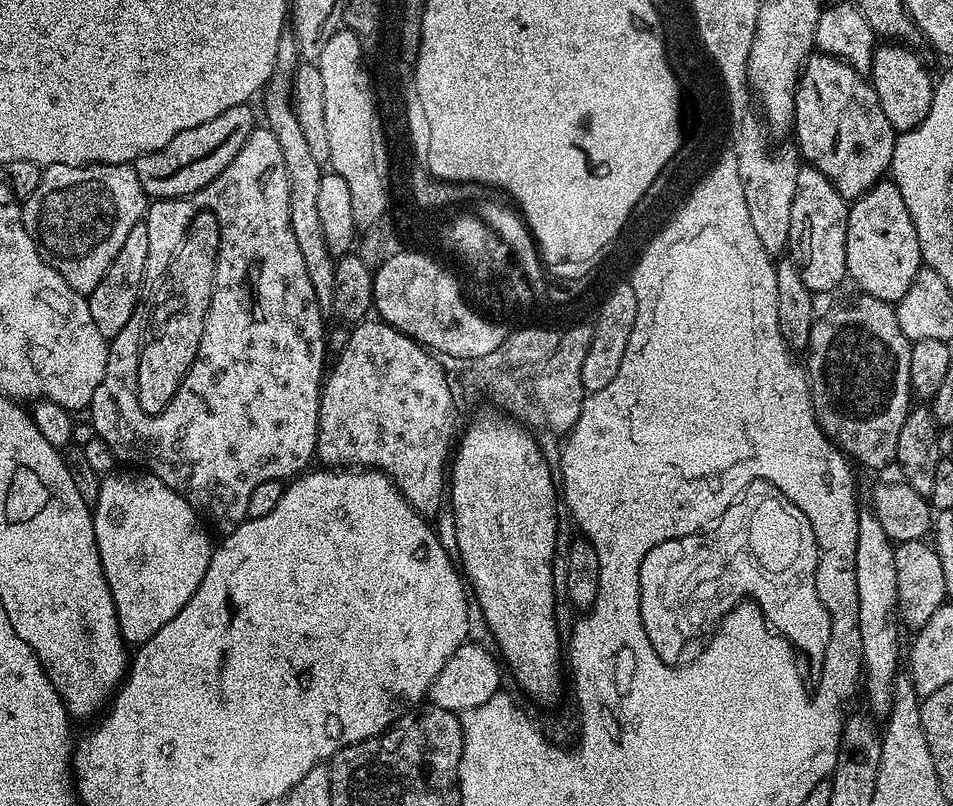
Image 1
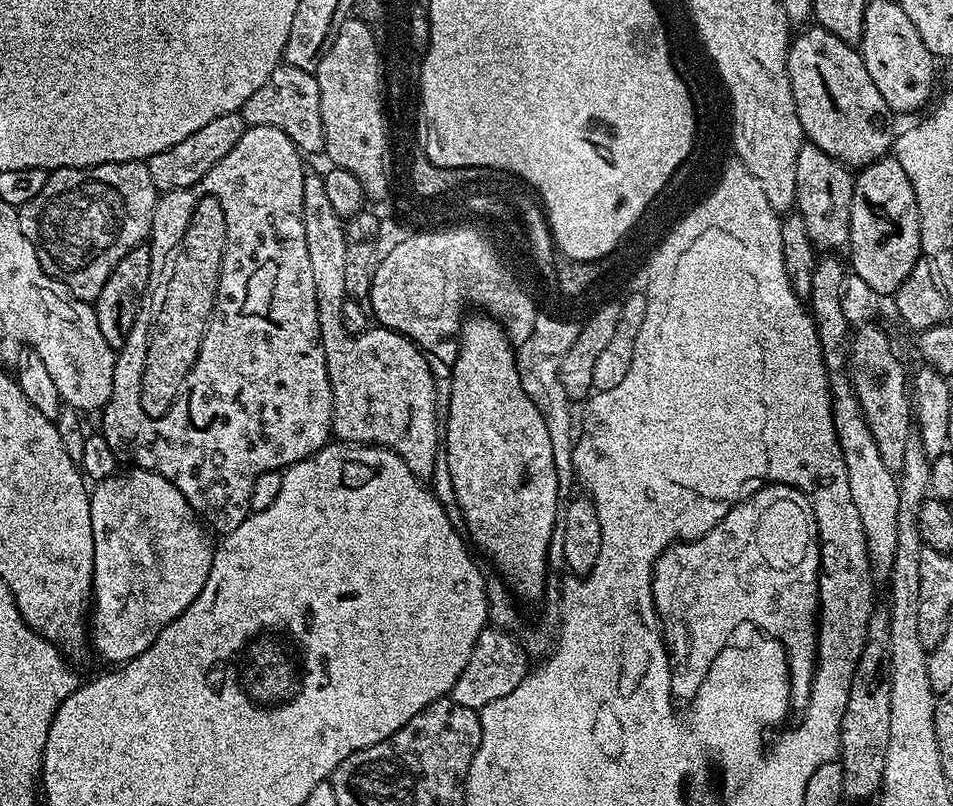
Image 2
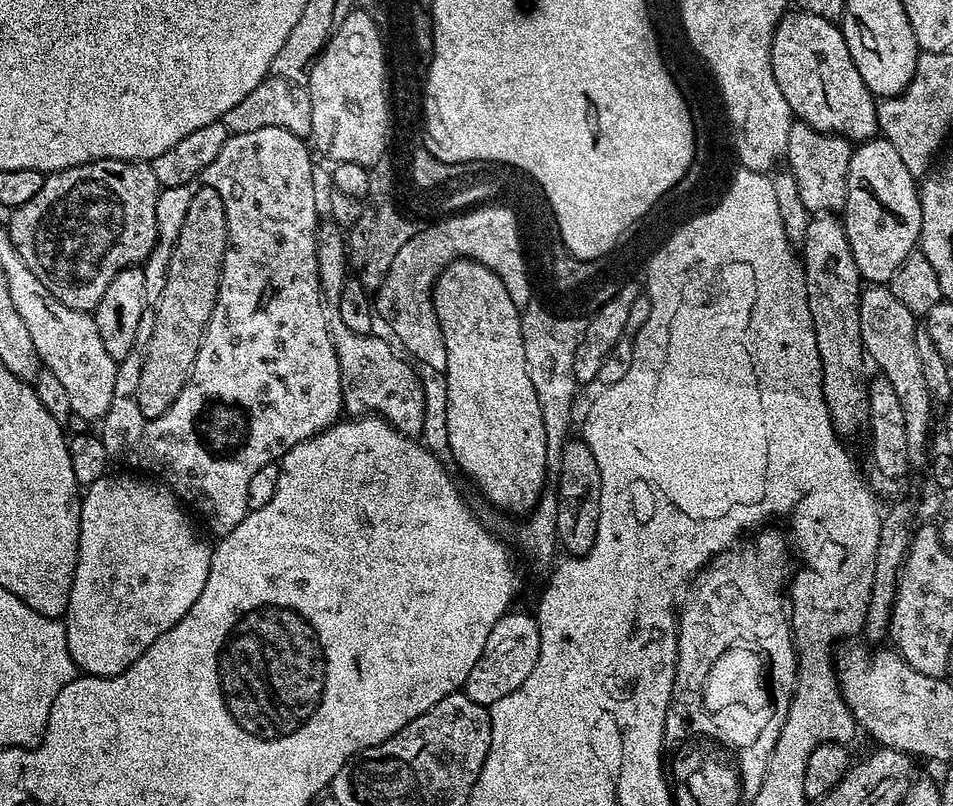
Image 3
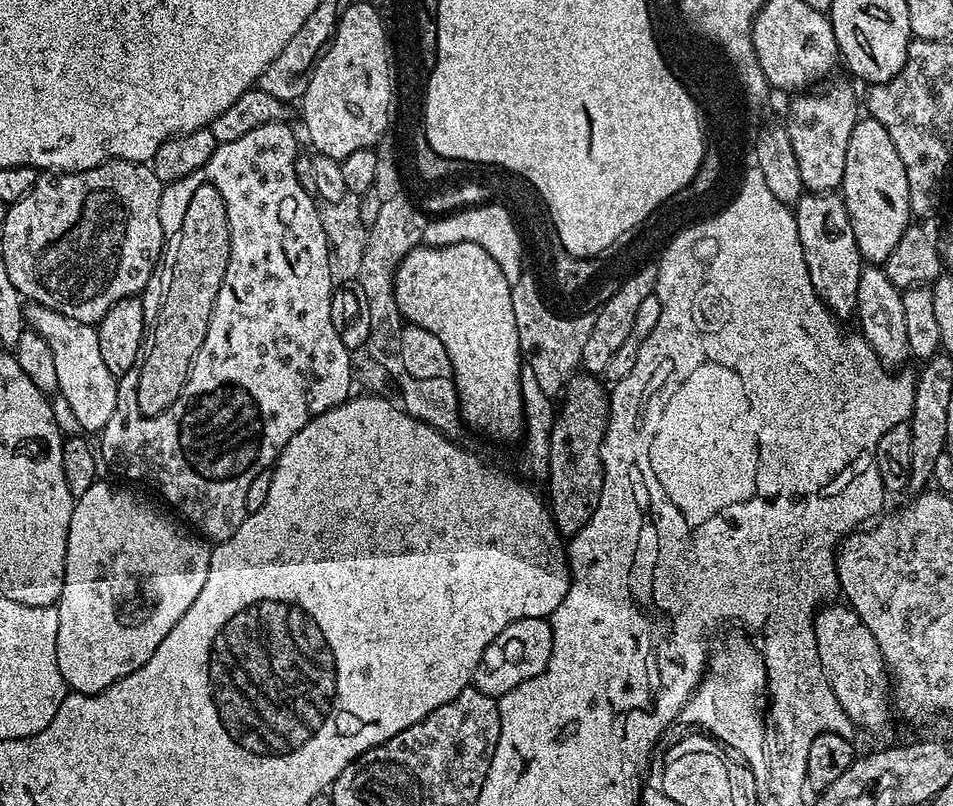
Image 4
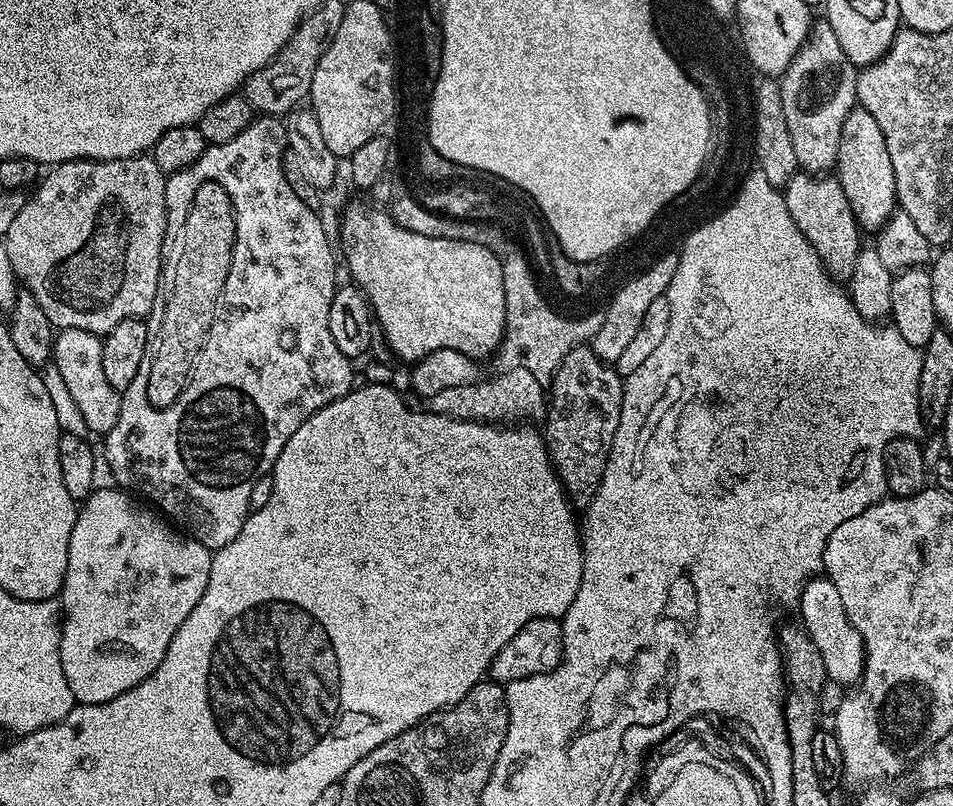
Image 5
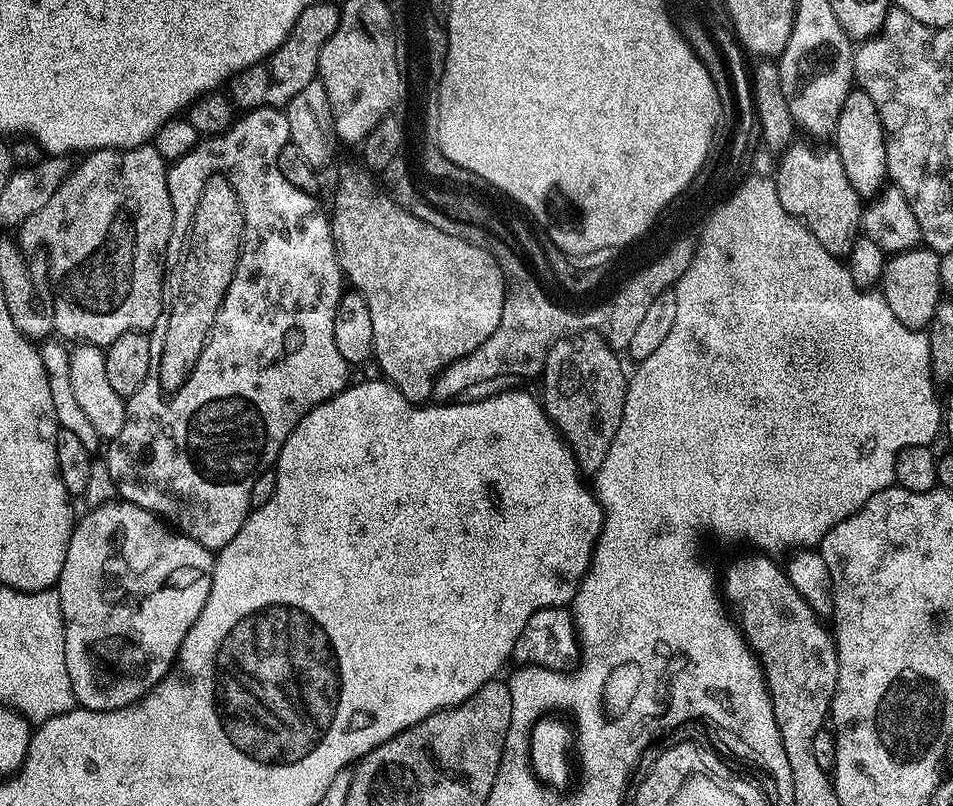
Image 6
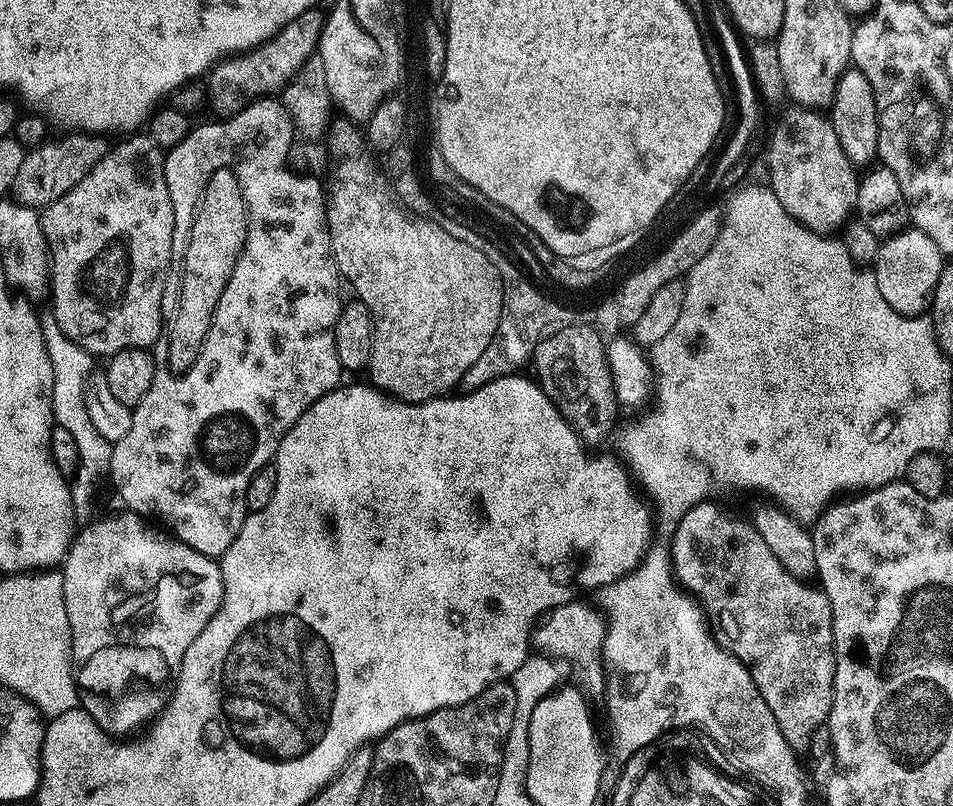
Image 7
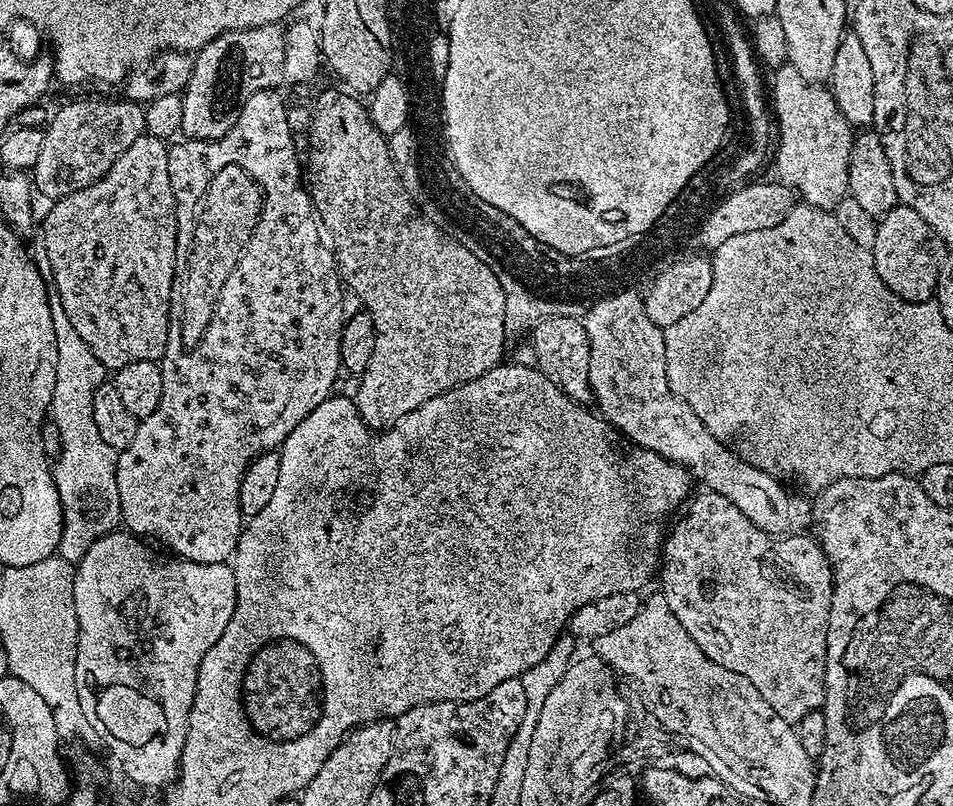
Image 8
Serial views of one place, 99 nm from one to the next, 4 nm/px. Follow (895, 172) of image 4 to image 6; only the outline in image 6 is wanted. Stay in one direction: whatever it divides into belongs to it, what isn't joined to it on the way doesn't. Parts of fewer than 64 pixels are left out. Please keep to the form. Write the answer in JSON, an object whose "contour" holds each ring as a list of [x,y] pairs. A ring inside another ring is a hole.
{"contour":[[[859,90],[846,94],[846,102],[842,102],[842,114],[838,114],[834,147],[842,158],[842,167],[846,170],[846,178],[850,178],[850,186],[854,186],[854,190],[862,198],[871,198],[885,187],[888,163],[884,138],[884,127],[878,118],[878,106],[874,106],[870,94]]]}

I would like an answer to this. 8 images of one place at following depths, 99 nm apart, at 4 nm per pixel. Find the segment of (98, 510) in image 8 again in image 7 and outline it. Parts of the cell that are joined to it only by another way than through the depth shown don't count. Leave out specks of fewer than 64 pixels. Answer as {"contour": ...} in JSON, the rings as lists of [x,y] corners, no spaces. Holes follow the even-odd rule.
{"contour":[[[44,306],[39,309],[40,325],[44,341],[50,354],[50,366],[54,366],[54,398],[52,399],[52,418],[59,427],[70,430],[74,442],[78,445],[78,458],[76,466],[70,476],[72,501],[76,511],[77,521],[88,522],[93,519],[92,511],[96,508],[96,499],[100,496],[100,487],[106,484],[110,476],[110,458],[112,445],[94,426],[90,413],[86,410],[86,390],[88,382],[94,375],[92,363],[94,357],[78,342],[71,340],[58,326],[58,318],[54,318],[51,307]]]}

